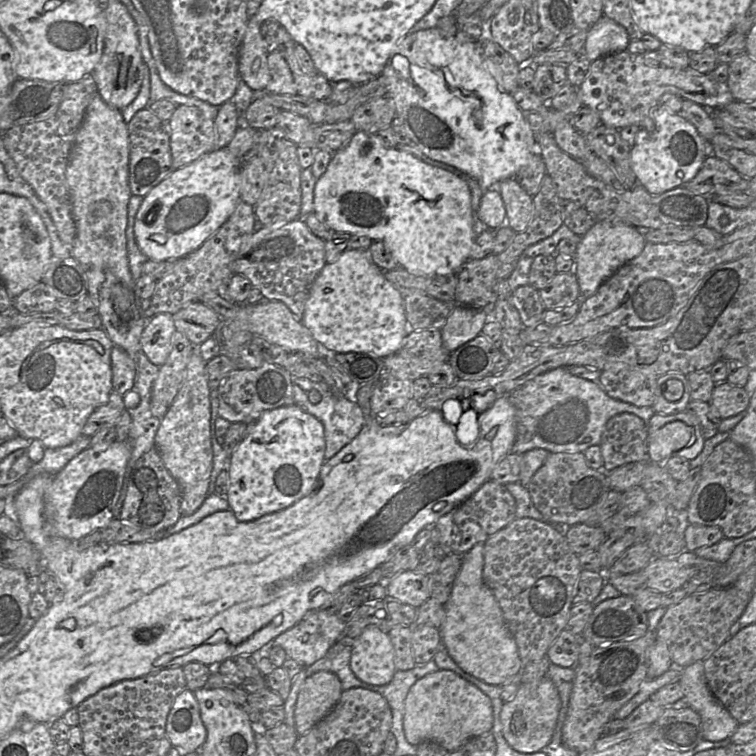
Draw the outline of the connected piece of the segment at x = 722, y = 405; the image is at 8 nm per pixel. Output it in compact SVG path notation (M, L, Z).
M721 382L715 385L710 403L721 419L745 413L750 403L749 387Z

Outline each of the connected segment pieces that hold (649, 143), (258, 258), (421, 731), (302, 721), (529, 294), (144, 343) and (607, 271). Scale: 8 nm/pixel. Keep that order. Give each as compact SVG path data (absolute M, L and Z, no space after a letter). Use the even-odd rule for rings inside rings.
M662 106L652 111L654 130L641 128L631 148L631 167L638 184L651 195L660 195L690 182L705 160L702 136L695 126Z
M303 219L263 226L243 246L241 256L231 264L231 271L248 278L266 300L284 303L302 321L310 288L326 264L325 242L309 230Z
M451 670L429 673L410 688L404 704L403 731L411 745L435 742L456 751L470 739L492 730L493 707L490 698L474 684Z
M318 671L306 678L294 709L297 735L304 735L322 720L337 704L342 691L339 678L331 672Z
M531 285L520 286L507 296L509 302L518 310L524 327L533 328L543 322L545 308L539 292Z
M158 313L146 321L140 339L141 349L154 365L160 367L165 363L175 331L171 314Z
M602 221L593 225L577 244L574 270L579 285L580 298L587 299L621 266L638 256L644 246L645 238L637 229L623 223Z

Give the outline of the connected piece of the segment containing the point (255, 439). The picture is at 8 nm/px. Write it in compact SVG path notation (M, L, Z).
M294 404L267 410L229 457L229 509L240 522L283 511L315 489L325 463L322 422Z

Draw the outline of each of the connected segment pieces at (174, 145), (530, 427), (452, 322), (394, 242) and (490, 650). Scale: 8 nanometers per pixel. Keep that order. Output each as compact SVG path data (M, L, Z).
M179 105L168 120L173 169L215 150L216 126L197 107Z
M566 367L545 372L510 395L517 409L517 435L511 453L523 454L541 448L550 453L584 452L599 445L606 423L620 413L632 413L648 422L654 415L652 407L638 407L608 396L597 382L569 373Z
M456 305L441 329L445 349L453 353L466 342L480 335L487 322L482 308Z
M356 131L348 143L333 154L326 171L316 181L313 205L314 213L318 220L331 231L367 236L372 241L381 241L400 267L417 276L445 276L457 273L464 263L470 259L477 237L474 232L471 191L466 181L457 174L428 164L410 153L387 147L376 133Z
M477 543L463 555L462 565L454 581L450 597L444 605L445 619L439 630L442 644L463 671L487 684L502 686L513 676L521 673L523 664L517 643L506 624L499 602L483 581L483 569L484 543Z

